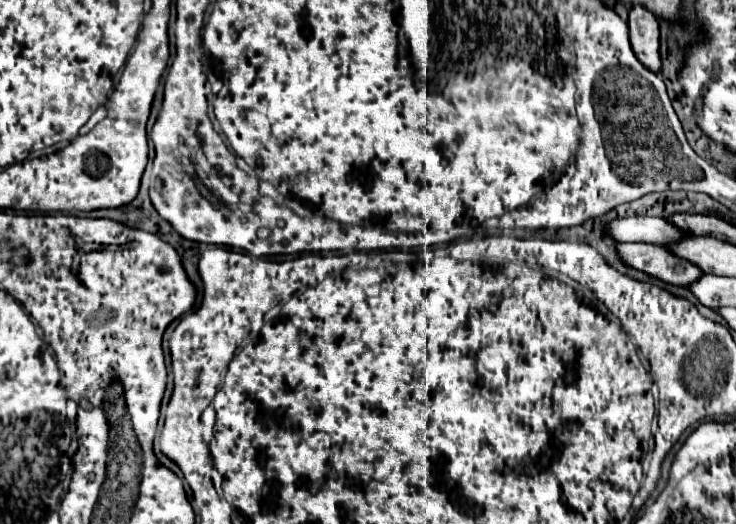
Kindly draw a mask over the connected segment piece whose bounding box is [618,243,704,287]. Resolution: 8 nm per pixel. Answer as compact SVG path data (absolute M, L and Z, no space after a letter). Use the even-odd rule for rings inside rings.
M622 243L618 245L618 255L626 265L674 285L688 287L690 283L694 283L694 279L704 275L702 269L674 255L672 251L668 251L668 247L658 247L650 243Z

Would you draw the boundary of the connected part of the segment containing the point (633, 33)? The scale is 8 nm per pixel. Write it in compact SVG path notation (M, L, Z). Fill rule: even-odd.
M632 7L628 17L630 43L634 55L654 73L660 71L658 55L658 19L644 7Z

